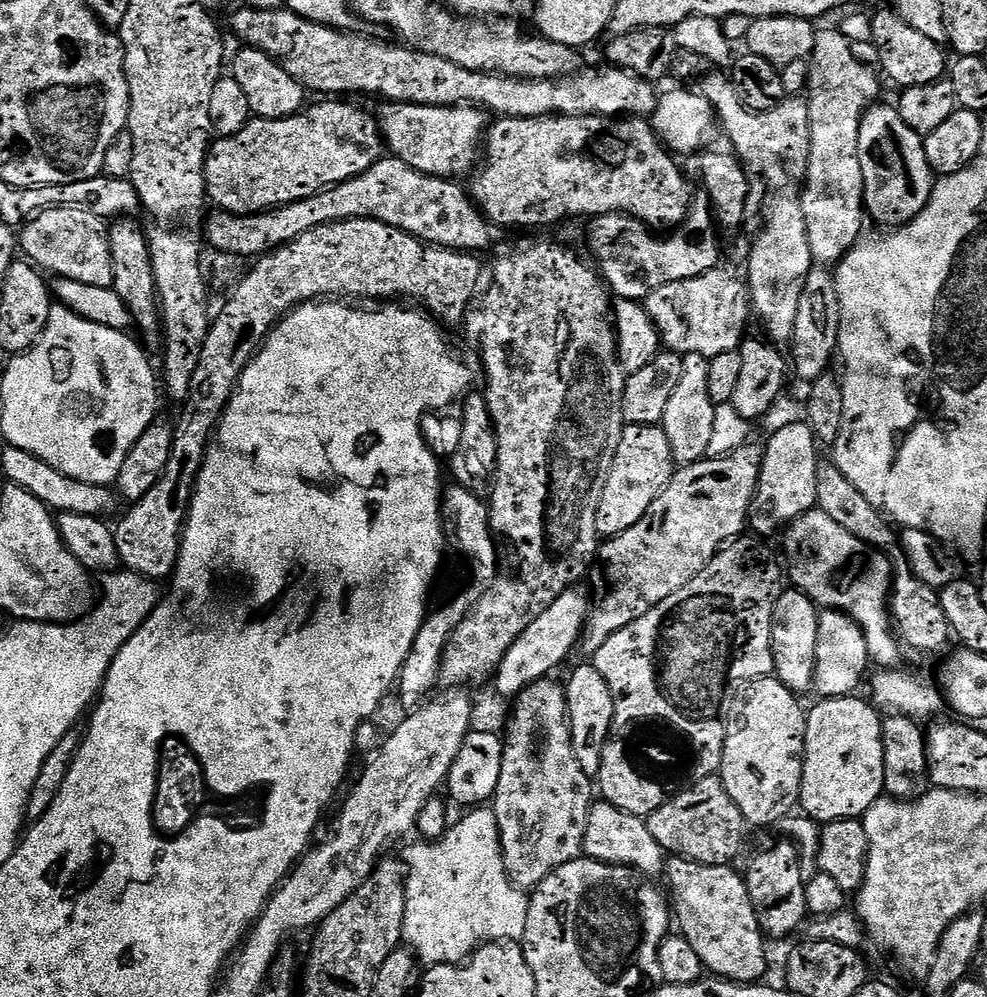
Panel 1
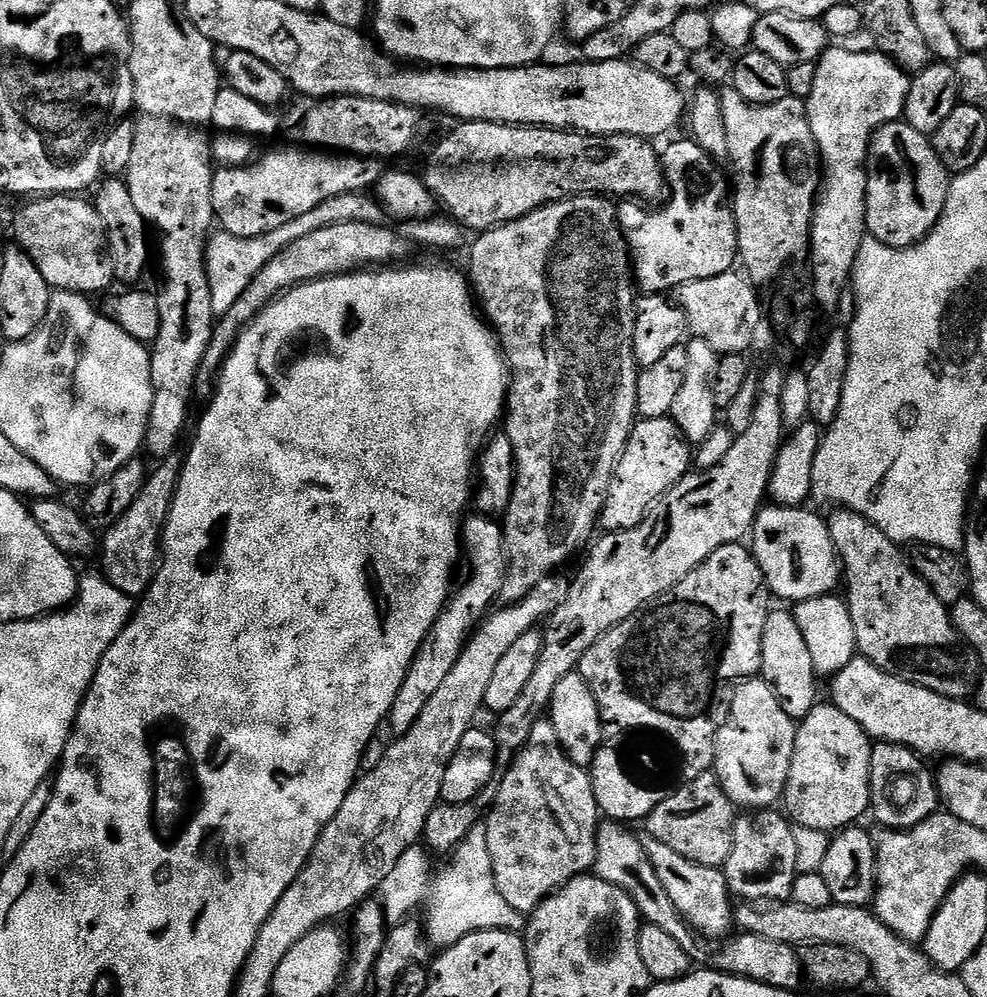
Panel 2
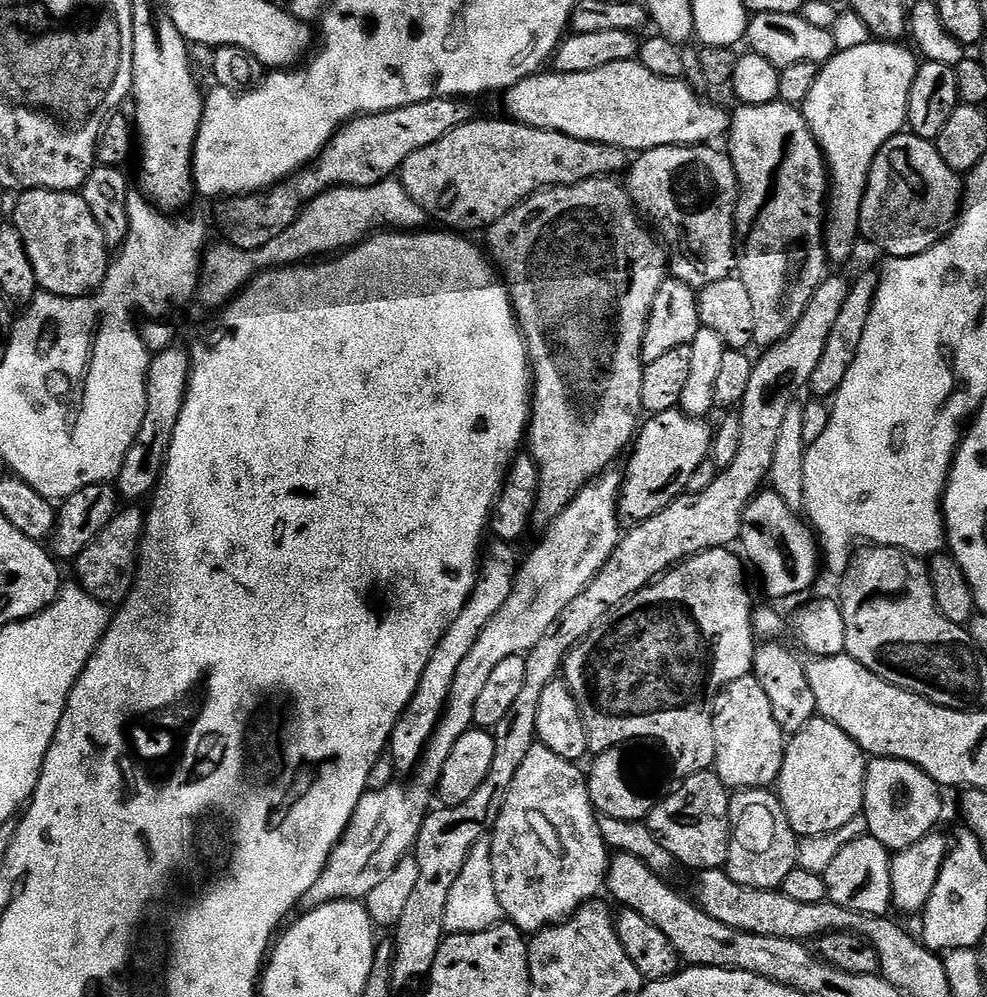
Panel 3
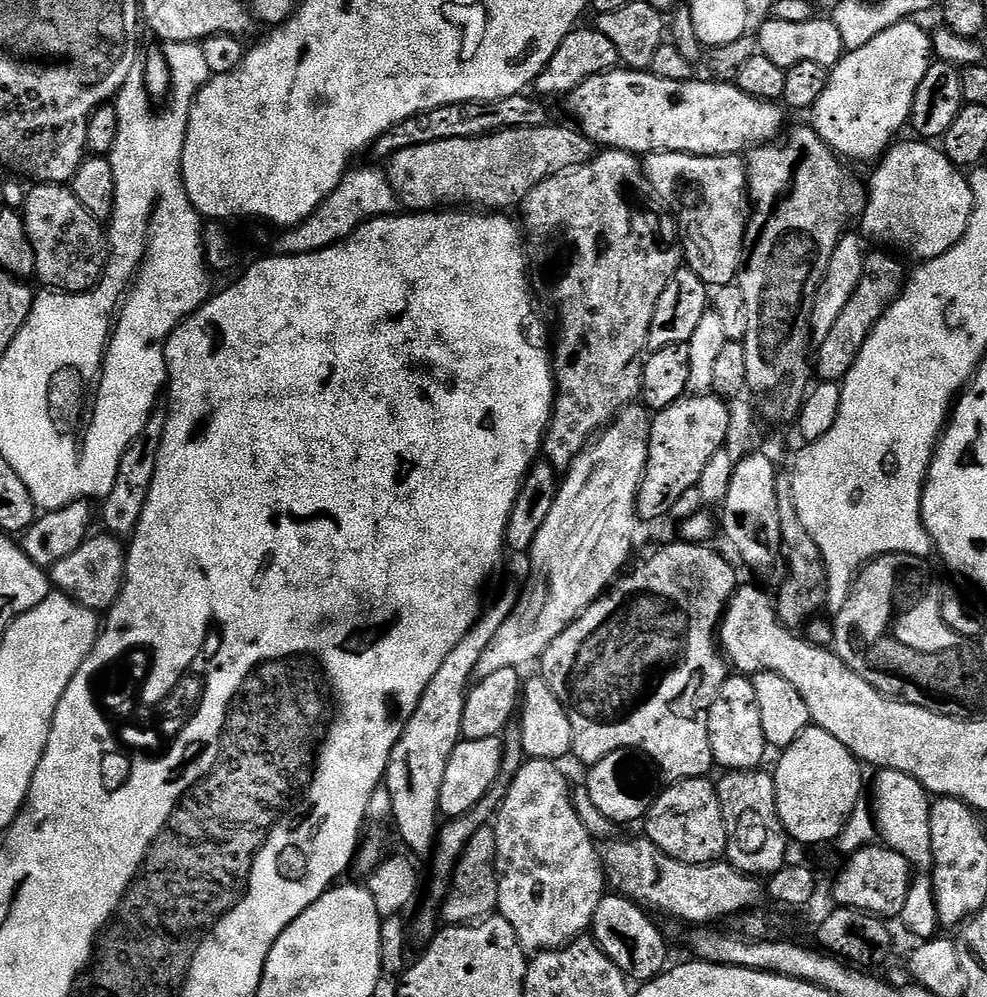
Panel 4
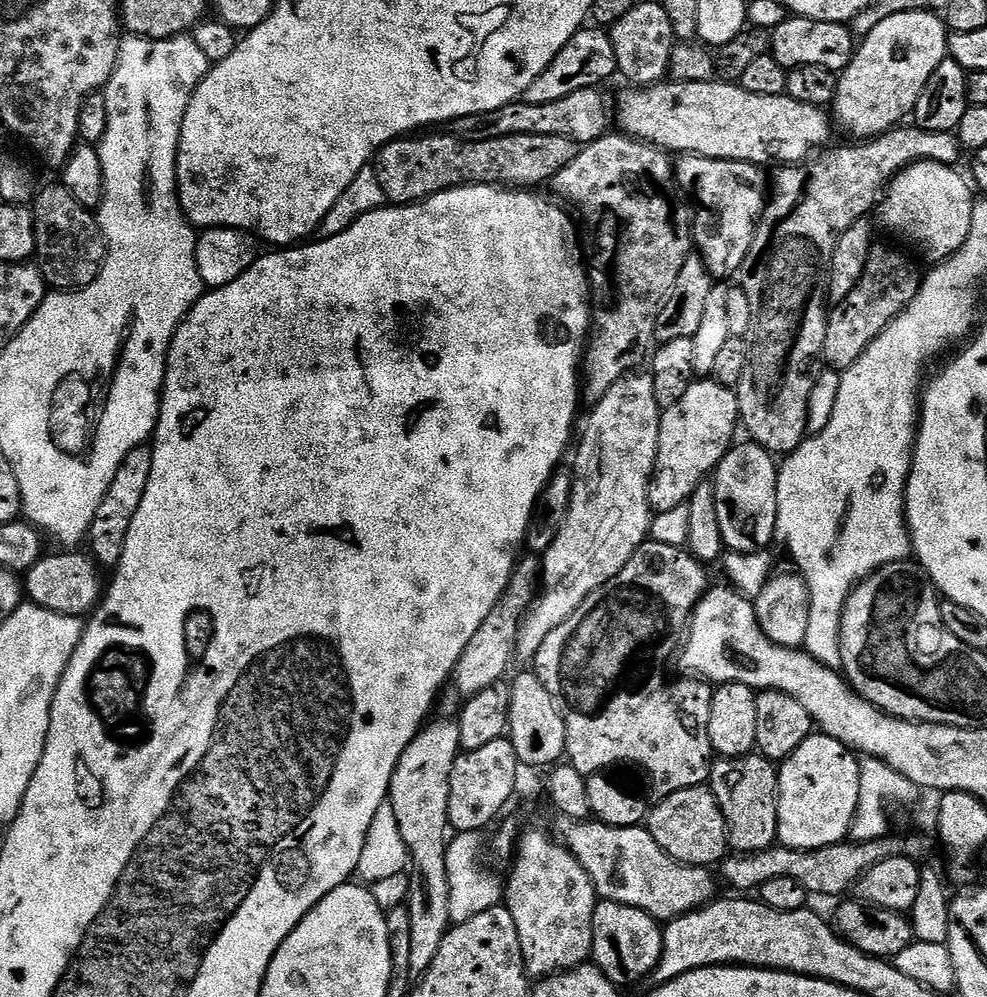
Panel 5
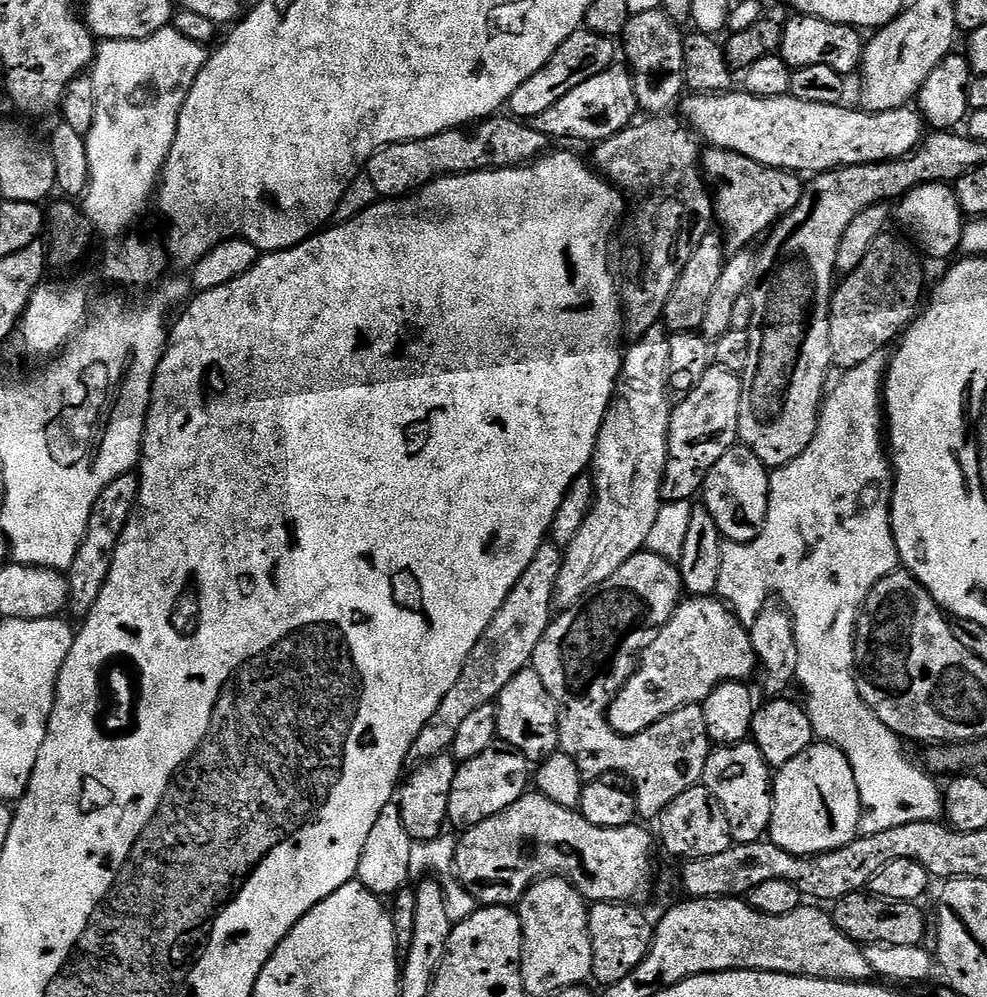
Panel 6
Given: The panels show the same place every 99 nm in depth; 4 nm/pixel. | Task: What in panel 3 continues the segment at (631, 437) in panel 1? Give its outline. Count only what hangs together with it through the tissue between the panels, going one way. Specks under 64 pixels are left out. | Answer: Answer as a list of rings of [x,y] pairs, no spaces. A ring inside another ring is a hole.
[[[679,408],[649,415],[647,419],[645,424],[643,421],[639,425],[627,457],[628,469],[623,469],[620,482],[618,515],[621,521],[629,525],[641,524],[646,518],[654,518],[654,514],[666,510],[670,502],[684,495],[694,470],[698,470],[698,466],[709,459],[712,450],[714,428],[707,424],[707,419],[688,416]]]

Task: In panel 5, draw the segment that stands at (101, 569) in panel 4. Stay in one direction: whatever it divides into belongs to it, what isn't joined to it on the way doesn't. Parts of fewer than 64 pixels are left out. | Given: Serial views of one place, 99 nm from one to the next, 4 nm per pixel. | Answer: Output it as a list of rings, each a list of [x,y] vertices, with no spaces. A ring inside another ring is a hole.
[[[60,550],[57,556],[45,554],[40,557],[36,565],[26,573],[26,596],[37,608],[50,608],[55,612],[70,614],[71,616],[87,617],[99,605],[102,593],[105,591],[105,581],[100,581],[101,569],[91,555],[76,552],[80,550]]]

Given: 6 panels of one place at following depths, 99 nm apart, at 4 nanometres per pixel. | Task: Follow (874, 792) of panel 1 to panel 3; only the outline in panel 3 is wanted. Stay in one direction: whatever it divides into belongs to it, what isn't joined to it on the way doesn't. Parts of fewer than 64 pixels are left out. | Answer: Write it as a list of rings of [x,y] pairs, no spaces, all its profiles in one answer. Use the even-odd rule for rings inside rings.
[[[813,716],[802,730],[794,733],[784,749],[778,795],[797,837],[825,836],[847,828],[850,818],[861,815],[868,763],[858,742],[824,716]]]

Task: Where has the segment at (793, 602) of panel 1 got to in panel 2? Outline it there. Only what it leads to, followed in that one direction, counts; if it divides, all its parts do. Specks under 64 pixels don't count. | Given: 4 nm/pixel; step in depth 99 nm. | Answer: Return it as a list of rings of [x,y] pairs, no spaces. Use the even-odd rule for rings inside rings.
[[[780,606],[777,612],[776,609],[769,611],[766,626],[762,630],[762,662],[764,663],[762,678],[778,694],[782,702],[782,710],[786,710],[786,714],[790,714],[792,720],[799,722],[804,720],[806,714],[810,714],[810,710],[818,703],[816,697],[818,675],[798,622],[793,613],[784,608],[787,607]]]

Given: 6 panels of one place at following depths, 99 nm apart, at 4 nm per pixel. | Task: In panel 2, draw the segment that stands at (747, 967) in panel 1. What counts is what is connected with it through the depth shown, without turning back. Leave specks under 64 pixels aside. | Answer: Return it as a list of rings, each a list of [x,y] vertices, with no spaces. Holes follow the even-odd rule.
[[[647,834],[640,836],[640,845],[644,847],[646,858],[650,858],[650,866],[654,866],[654,874],[658,874],[658,882],[666,886],[670,902],[674,902],[681,918],[701,937],[724,938],[733,931],[734,900],[728,897],[728,880],[723,876],[725,873],[721,869],[698,866],[698,862],[682,858],[682,854],[670,850],[670,846],[665,846],[662,842],[658,842],[658,838]]]

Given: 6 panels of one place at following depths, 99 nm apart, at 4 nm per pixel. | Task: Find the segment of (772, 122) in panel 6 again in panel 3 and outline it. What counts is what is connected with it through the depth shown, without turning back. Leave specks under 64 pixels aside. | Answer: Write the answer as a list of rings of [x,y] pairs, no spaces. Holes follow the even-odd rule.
[[[639,59],[627,60],[626,62],[610,62],[610,66],[602,66],[598,70],[586,70],[582,74],[570,74],[569,72],[558,72],[555,70],[541,70],[534,76],[527,76],[522,82],[515,84],[513,88],[507,89],[503,93],[504,108],[509,117],[515,123],[525,124],[531,128],[541,128],[542,130],[550,130],[551,132],[561,132],[570,138],[578,138],[579,140],[589,140],[590,142],[598,142],[599,144],[612,144],[615,148],[623,148],[625,153],[639,154],[657,148],[658,146],[674,146],[675,144],[691,144],[693,146],[708,146],[716,139],[727,137],[730,131],[730,116],[723,112],[720,108],[715,108],[710,101],[706,100],[701,93],[696,92],[683,79],[667,80],[658,74],[654,74],[650,70],[646,70],[646,66],[640,63]]]

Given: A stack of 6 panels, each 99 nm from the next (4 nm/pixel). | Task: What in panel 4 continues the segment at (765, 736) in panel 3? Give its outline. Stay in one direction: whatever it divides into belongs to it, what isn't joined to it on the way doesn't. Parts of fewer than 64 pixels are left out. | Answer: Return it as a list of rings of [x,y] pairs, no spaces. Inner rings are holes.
[[[732,674],[720,687],[714,698],[714,706],[708,711],[708,733],[710,734],[710,750],[713,761],[720,764],[728,772],[750,772],[761,767],[764,755],[770,752],[766,742],[766,734],[762,734],[762,710],[758,710],[758,698],[754,694],[751,679],[744,674]]]

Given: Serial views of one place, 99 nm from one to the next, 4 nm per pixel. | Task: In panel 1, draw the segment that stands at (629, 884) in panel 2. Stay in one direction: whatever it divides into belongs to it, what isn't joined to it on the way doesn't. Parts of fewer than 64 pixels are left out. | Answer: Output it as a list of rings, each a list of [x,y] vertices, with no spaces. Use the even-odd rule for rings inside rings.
[[[602,798],[593,803],[586,818],[583,855],[603,864],[623,864],[625,868],[631,868],[645,877],[659,877],[666,863],[665,850],[658,846],[658,842],[654,842],[654,834],[650,834],[647,819],[626,814],[626,810],[618,810],[618,806],[608,804]]]

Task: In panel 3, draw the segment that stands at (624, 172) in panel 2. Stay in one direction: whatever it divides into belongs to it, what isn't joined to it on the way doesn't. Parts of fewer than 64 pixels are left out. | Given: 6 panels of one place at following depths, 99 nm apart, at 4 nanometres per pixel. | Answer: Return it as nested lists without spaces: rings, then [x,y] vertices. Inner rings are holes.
[[[474,118],[458,126],[458,130],[450,130],[446,138],[438,138],[438,142],[422,146],[422,150],[414,150],[414,154],[410,154],[410,158],[406,158],[401,166],[398,179],[402,186],[406,186],[406,194],[410,194],[410,198],[414,198],[414,202],[418,202],[418,206],[429,212],[434,220],[441,220],[444,223],[441,225],[464,234],[472,234],[475,228],[483,229],[498,222],[502,214],[510,214],[510,210],[514,210],[523,200],[530,199],[542,188],[577,184],[583,180],[595,180],[598,176],[612,178],[625,171],[626,153],[623,148],[570,138],[561,132],[531,128],[508,118],[503,119]]]

